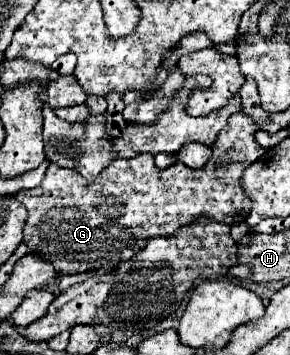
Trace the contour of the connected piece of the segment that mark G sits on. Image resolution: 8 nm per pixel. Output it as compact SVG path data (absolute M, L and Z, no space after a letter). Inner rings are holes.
M234 114L228 118L228 124L220 130L216 142L212 144L212 156L234 156L234 162L226 164L218 158L212 158L204 168L192 170L182 162L172 164L166 170L158 170L154 166L152 154L140 154L130 160L114 160L94 182L84 182L84 178L76 170L64 170L58 164L48 164L44 180L32 190L20 190L16 198L28 208L28 220L24 228L24 242L28 244L32 254L40 254L54 264L60 274L78 274L88 270L98 270L102 266L118 266L120 262L132 258L138 250L142 250L152 236L170 236L178 228L188 226L198 216L214 218L222 224L240 224L248 218L252 210L252 200L242 188L242 172L264 154L264 148L258 146L254 134L260 130L252 118L246 114Z

